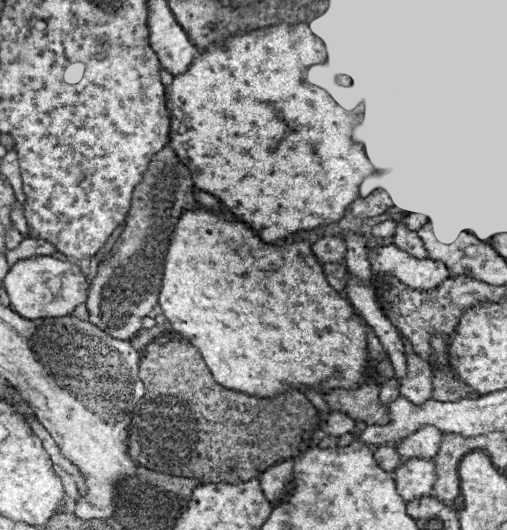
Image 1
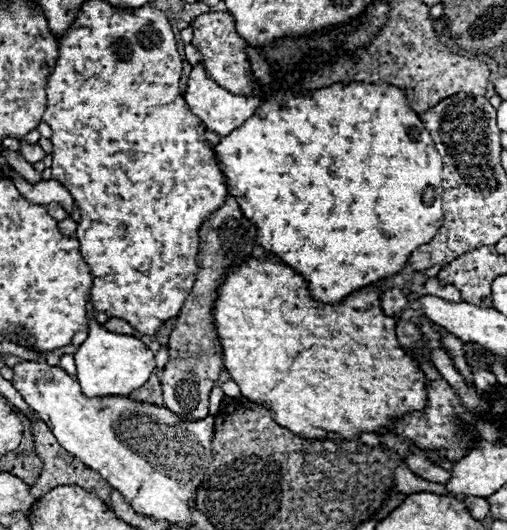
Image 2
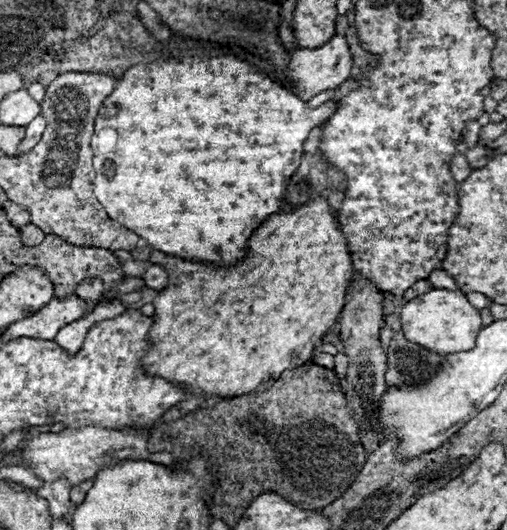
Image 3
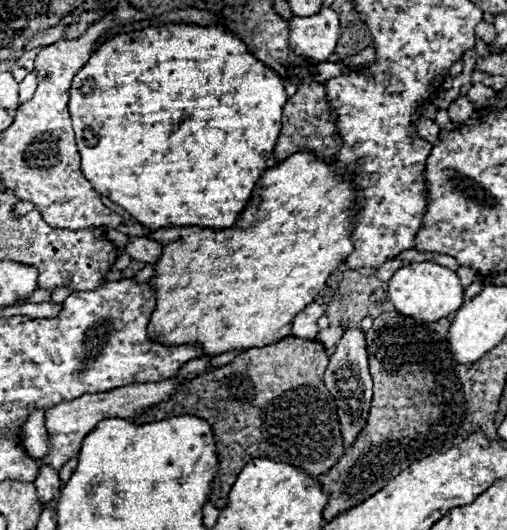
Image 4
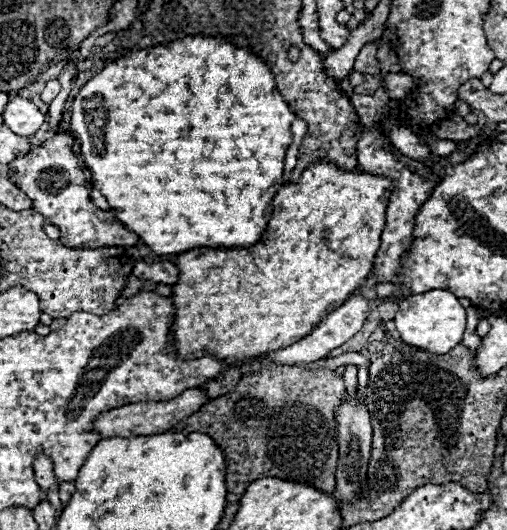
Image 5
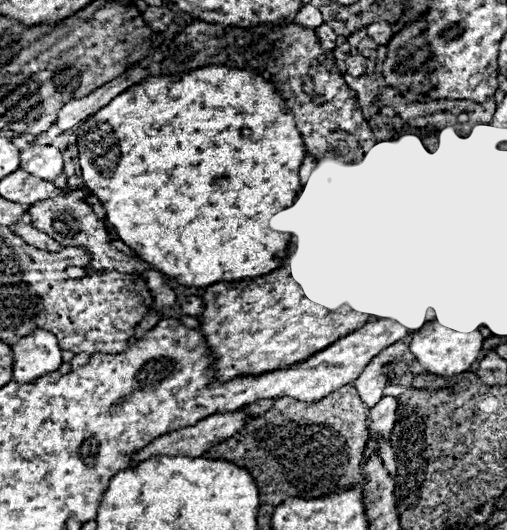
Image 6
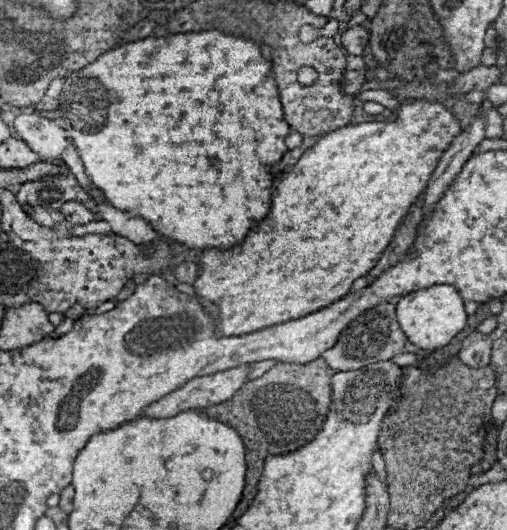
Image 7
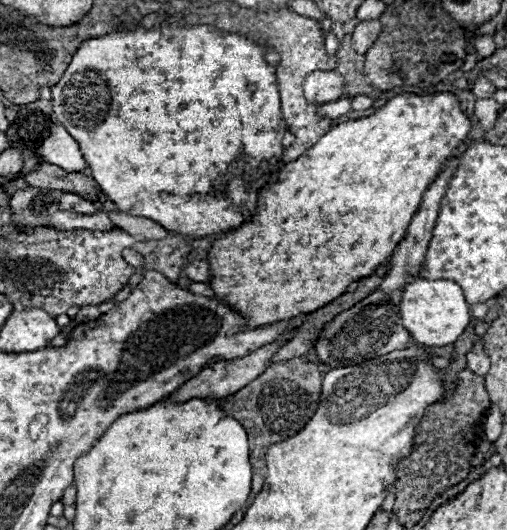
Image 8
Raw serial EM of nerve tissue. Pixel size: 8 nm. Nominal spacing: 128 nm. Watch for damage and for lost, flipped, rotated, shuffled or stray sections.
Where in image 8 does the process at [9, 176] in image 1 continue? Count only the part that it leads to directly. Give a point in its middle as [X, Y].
[436, 313]

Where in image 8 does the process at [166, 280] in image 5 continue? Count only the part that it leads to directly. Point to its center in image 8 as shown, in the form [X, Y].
[198, 271]

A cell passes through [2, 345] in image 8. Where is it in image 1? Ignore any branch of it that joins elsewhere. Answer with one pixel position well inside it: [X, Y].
[463, 253]

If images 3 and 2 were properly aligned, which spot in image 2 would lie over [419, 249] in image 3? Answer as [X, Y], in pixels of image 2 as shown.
[125, 290]

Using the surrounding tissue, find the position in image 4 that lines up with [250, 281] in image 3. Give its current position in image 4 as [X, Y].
[233, 254]

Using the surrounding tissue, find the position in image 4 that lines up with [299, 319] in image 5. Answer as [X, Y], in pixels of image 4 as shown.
[294, 290]

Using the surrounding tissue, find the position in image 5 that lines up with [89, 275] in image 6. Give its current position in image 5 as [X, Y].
[74, 239]

